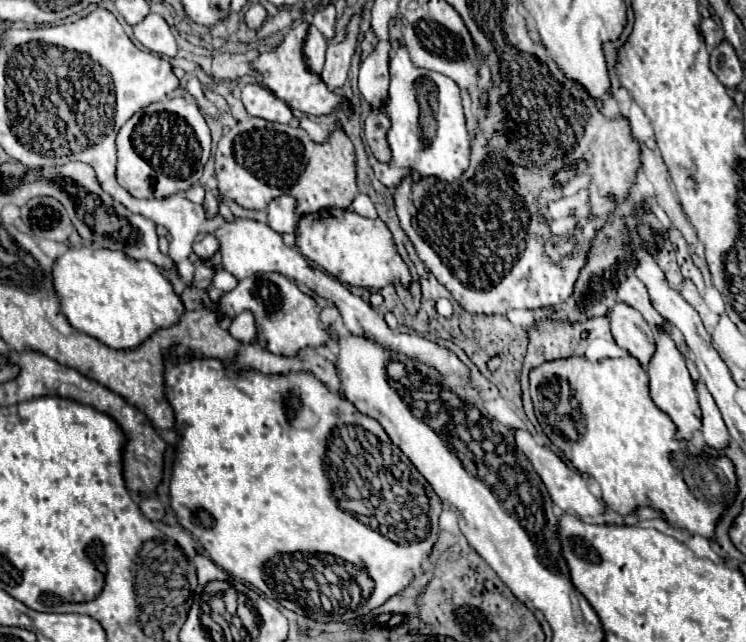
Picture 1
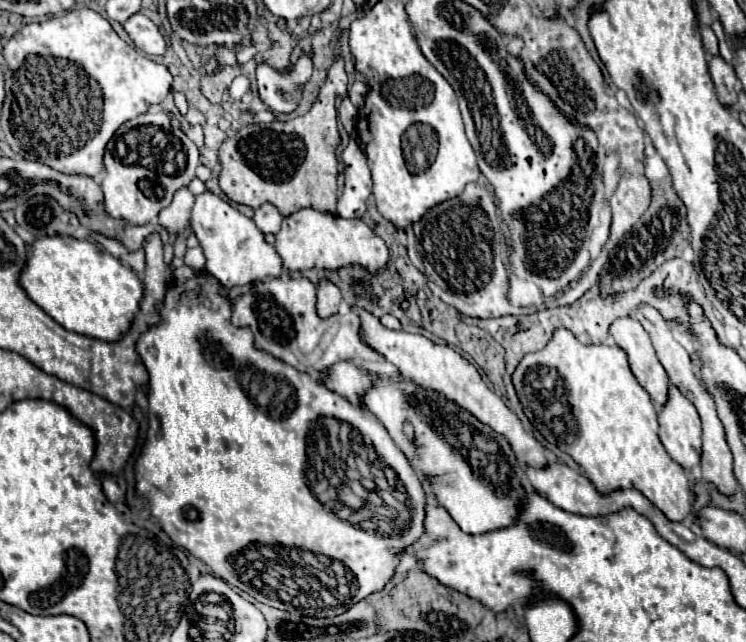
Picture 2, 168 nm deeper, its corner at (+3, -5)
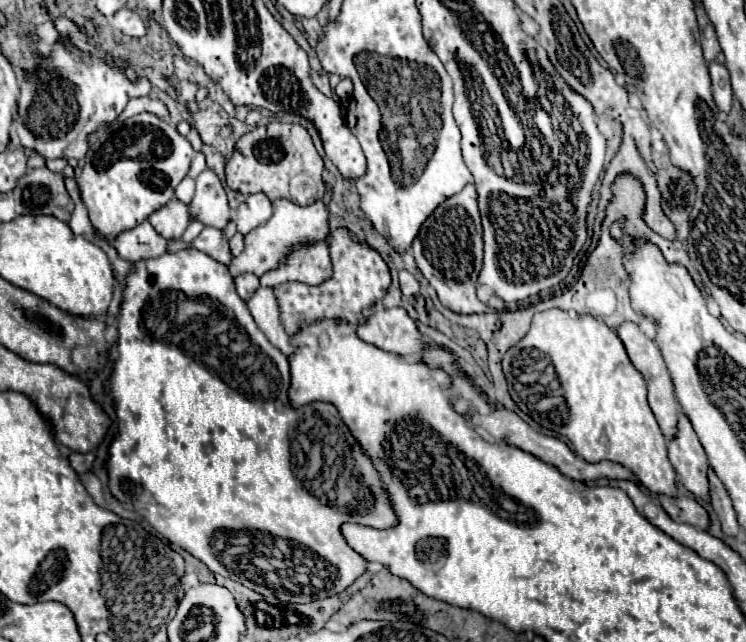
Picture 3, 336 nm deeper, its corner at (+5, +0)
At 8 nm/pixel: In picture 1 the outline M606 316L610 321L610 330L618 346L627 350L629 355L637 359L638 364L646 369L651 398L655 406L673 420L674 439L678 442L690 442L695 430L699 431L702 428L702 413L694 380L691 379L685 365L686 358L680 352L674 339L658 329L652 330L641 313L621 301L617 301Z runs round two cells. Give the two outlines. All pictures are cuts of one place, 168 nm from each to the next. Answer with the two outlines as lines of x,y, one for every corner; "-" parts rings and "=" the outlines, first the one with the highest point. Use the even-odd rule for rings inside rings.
617,301
606,316
618,346
637,359
642,368
648,368
656,349
656,335
643,315
628,304
=
658,329
653,331
656,335
656,349
646,368
651,398
655,406
669,416
670,420
673,420
674,439
677,439
678,442
690,442
695,430
699,431
702,428
702,413
694,380
691,379
687,365
685,365
686,358
671,335
666,335
665,332

